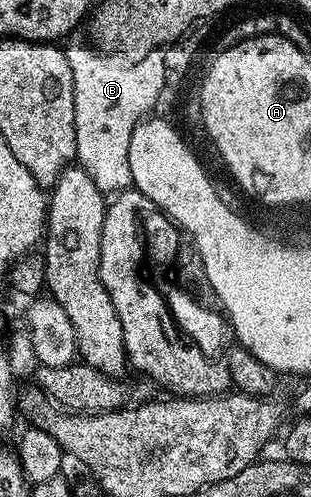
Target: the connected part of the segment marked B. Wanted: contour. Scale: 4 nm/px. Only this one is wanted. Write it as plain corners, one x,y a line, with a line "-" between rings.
74,42
71,46
65,47
68,64
72,68
72,84
74,85
74,119
76,120
76,152
78,153
76,162
84,172
88,172
88,176
92,176
96,188
100,188
107,196
113,196
123,190
131,189
132,168
128,168
128,144
132,144
134,129
153,111
150,109
157,104
158,97
166,90
164,56
161,49
156,49
140,60
119,60
93,45
87,45

